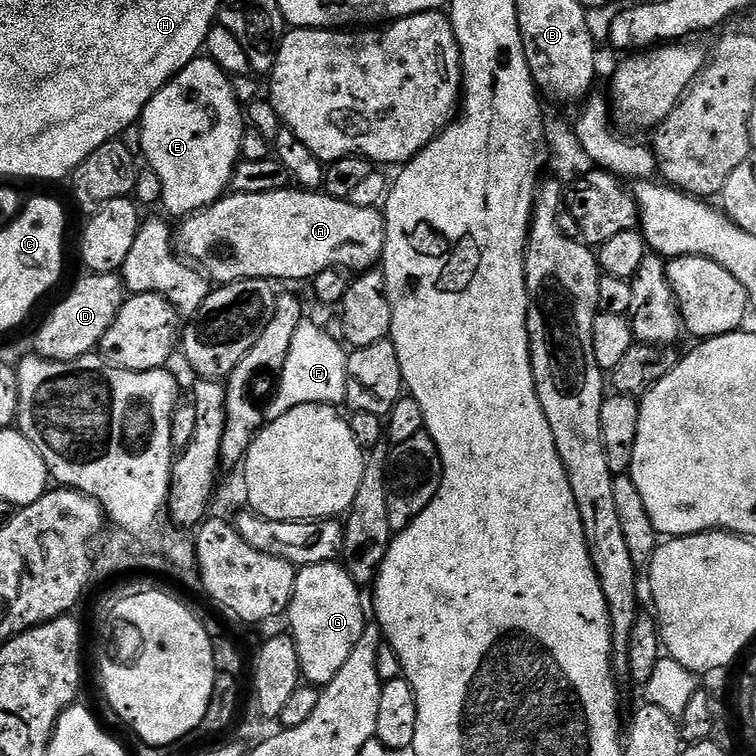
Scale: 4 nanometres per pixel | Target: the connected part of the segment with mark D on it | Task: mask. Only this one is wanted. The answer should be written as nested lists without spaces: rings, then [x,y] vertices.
[[[111,272],[84,274],[72,288],[72,293],[49,314],[36,332],[35,355],[47,360],[70,362],[97,351],[118,310],[126,299],[123,279]]]

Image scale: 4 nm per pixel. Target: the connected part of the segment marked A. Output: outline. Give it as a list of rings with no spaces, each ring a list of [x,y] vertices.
[[[296,186],[266,194],[246,194],[245,192],[225,194],[209,208],[193,212],[181,224],[184,225],[178,228],[174,236],[179,251],[197,269],[203,270],[209,281],[220,286],[233,284],[239,280],[269,282],[304,280],[308,282],[313,276],[322,274],[322,270],[331,268],[359,274],[375,269],[383,261],[386,246],[384,213],[380,208],[354,206],[351,199],[339,200],[320,190],[301,190]]]

